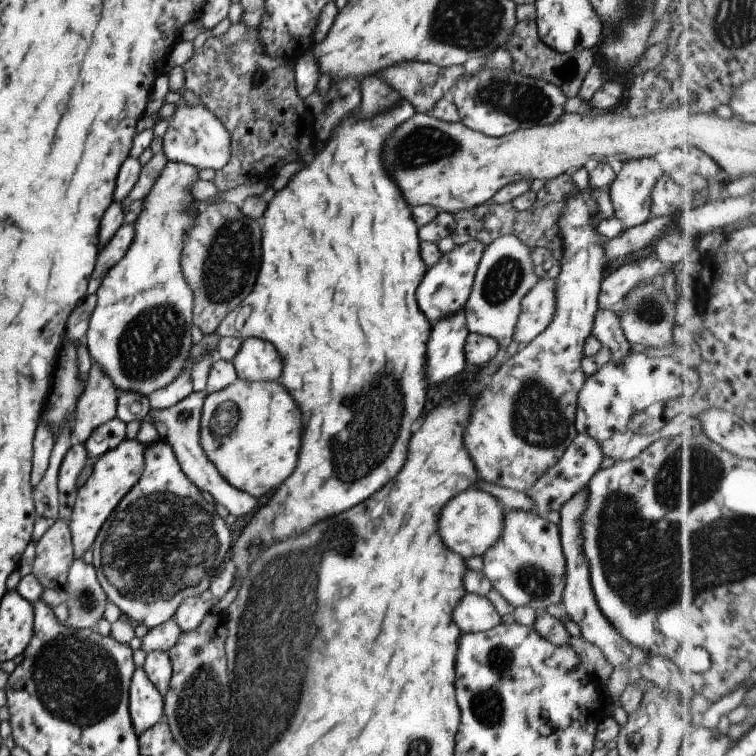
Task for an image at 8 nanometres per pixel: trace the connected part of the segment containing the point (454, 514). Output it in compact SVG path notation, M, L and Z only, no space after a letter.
M474 487L458 496L454 496L438 518L438 534L446 548L456 552L466 562L469 558L482 557L488 548L492 548L502 536L504 528L504 508L500 502L486 490Z

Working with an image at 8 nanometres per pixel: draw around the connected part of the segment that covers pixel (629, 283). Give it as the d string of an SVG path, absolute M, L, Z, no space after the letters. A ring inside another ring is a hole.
M654 256L620 266L616 272L606 276L601 283L598 308L600 310L616 308L639 283L658 276L663 268L664 265Z

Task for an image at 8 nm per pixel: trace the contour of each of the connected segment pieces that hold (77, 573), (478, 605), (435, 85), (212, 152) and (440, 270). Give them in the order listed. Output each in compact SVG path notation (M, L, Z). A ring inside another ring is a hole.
M74 558L68 568L68 579L61 594L63 603L68 606L68 618L64 624L74 630L88 629L98 633L97 624L99 620L104 618L109 599L98 582L96 568L92 564L87 564L84 558Z
M466 593L454 608L454 622L464 633L490 631L501 624L501 616L486 597Z
M406 61L402 64L394 64L390 68L386 68L386 72L380 72L380 77L390 88L394 88L395 92L403 100L410 102L416 113L431 114L434 105L443 97L448 97L451 88L465 75L464 66L436 66L436 64L421 61Z
M177 104L174 116L168 119L168 128L162 142L163 152L168 161L183 162L198 170L222 169L226 167L232 155L229 130L211 111L200 104Z
M477 239L470 240L464 245L455 247L449 254L442 254L438 262L424 274L416 290L416 300L418 308L424 312L432 327L438 321L445 319L445 316L453 316L465 308L484 250L485 245L482 242Z

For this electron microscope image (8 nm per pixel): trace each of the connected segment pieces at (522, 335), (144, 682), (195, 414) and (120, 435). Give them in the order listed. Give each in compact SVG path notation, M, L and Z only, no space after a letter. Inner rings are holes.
M540 279L522 298L521 312L514 328L513 340L530 344L550 325L556 312L555 279Z
M143 668L134 672L128 696L131 724L138 736L164 720L163 697Z
M192 392L188 398L184 398L178 404L164 408L163 410L151 410L148 419L158 430L162 441L172 446L176 460L182 471L189 477L189 480L198 486L201 492L208 492L217 504L226 507L226 510L235 516L245 516L248 512L256 509L257 500L247 493L237 490L231 486L216 469L216 466L208 459L200 445L200 420L203 402L206 399L205 392Z
M117 417L98 426L84 444L88 457L97 460L112 448L116 448L118 444L122 443L122 440L127 440L126 426Z

